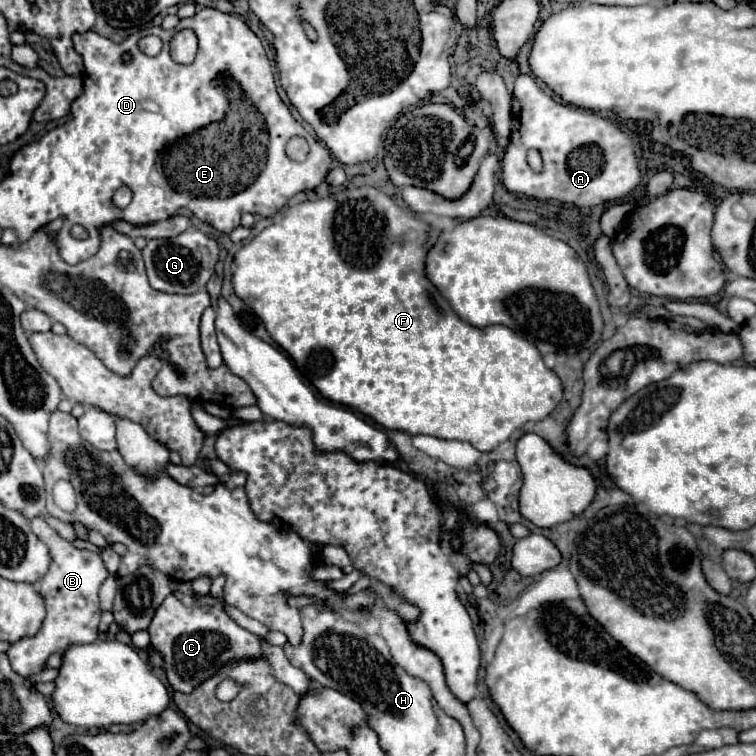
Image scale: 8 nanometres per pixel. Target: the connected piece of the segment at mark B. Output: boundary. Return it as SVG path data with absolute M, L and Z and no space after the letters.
M34 518L30 522L32 532L48 546L50 550L50 568L40 582L40 596L46 604L46 618L42 628L32 638L22 638L14 642L8 650L12 670L24 678L40 674L46 670L46 660L54 652L64 652L72 644L90 644L98 638L100 622L100 600L98 590L108 576L108 570L102 564L100 554L78 550L72 542L64 540L54 528L46 524L44 518Z

